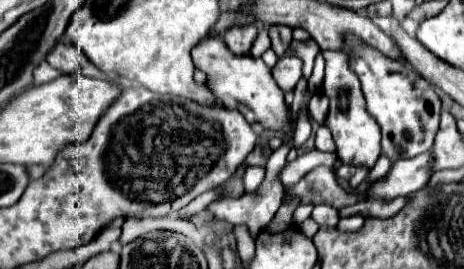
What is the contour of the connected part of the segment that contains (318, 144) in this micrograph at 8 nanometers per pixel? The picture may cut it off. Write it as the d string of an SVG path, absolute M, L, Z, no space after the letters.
M320 128L316 132L314 148L322 150L322 152L334 152L334 140L332 140L332 134L328 134L328 128Z

